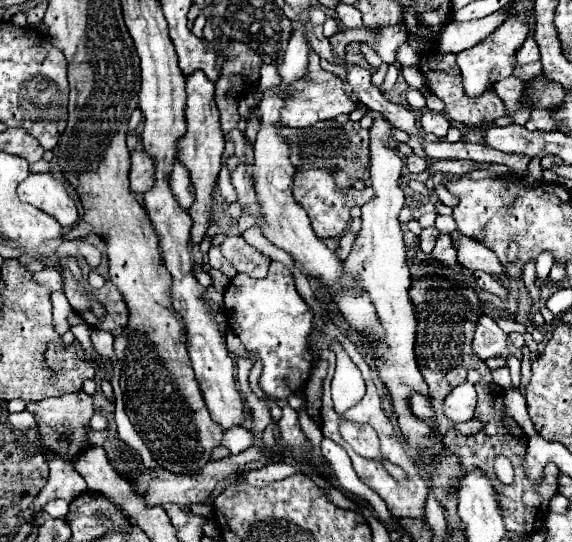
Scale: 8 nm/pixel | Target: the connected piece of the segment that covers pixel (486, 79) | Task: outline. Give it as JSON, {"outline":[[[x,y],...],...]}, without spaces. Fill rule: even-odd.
{"outline":[[[512,16],[508,18],[494,34],[490,34],[486,40],[476,44],[470,50],[464,50],[458,54],[458,66],[462,70],[462,82],[468,96],[480,96],[490,84],[496,84],[498,80],[512,74],[516,66],[516,52],[522,48],[524,40],[528,38],[528,18],[526,16]]]}

